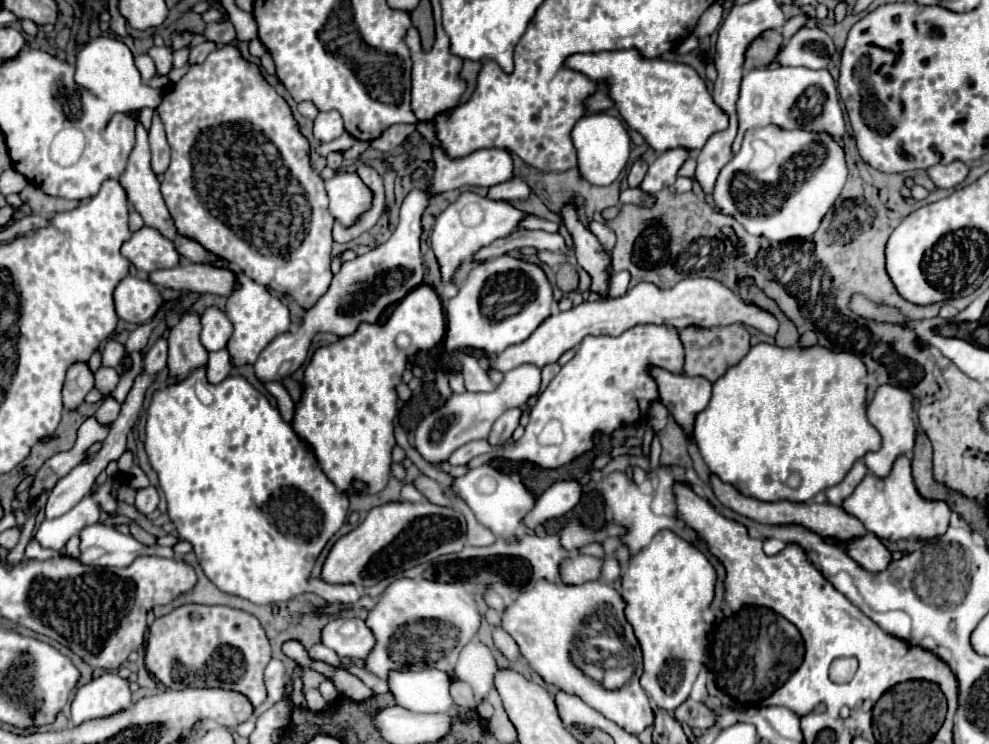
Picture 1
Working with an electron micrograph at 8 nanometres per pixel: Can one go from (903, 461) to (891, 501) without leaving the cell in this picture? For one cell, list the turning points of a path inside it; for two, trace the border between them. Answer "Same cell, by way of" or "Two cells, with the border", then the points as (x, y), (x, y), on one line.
Same cell, by way of (898, 481)

